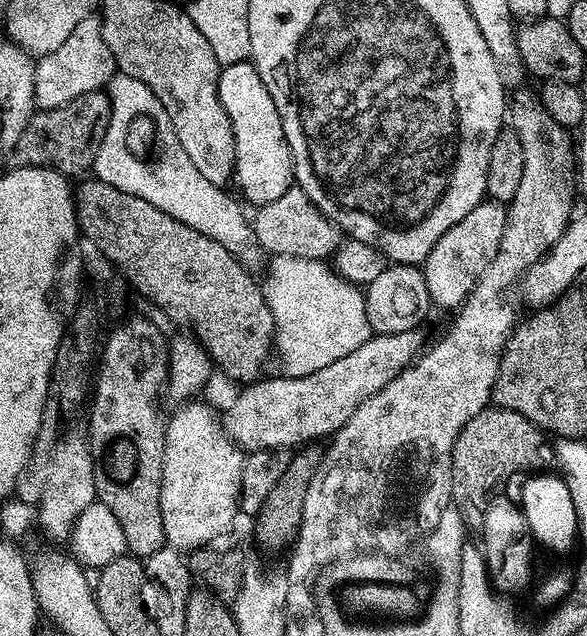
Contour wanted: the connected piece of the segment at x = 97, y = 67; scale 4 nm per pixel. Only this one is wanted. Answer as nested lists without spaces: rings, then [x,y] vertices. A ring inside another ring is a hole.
[[[89,16],[76,24],[75,29],[55,51],[42,56],[35,65],[35,105],[38,110],[63,107],[88,93],[104,90],[118,72],[115,55],[103,39],[101,18]]]

